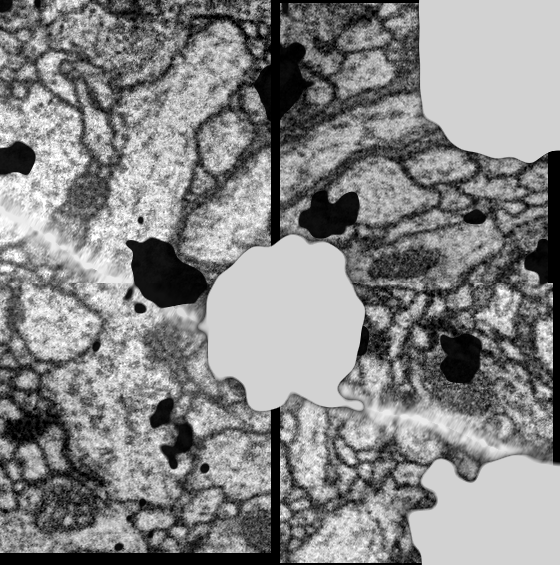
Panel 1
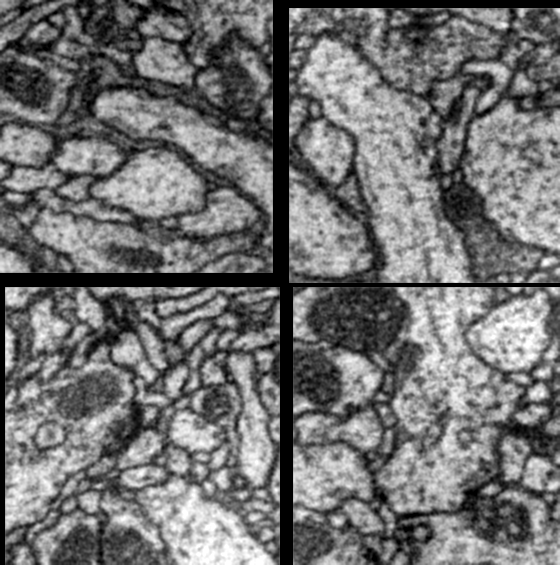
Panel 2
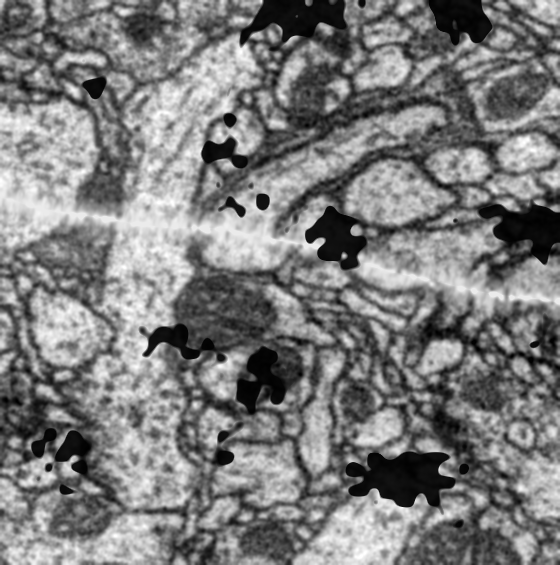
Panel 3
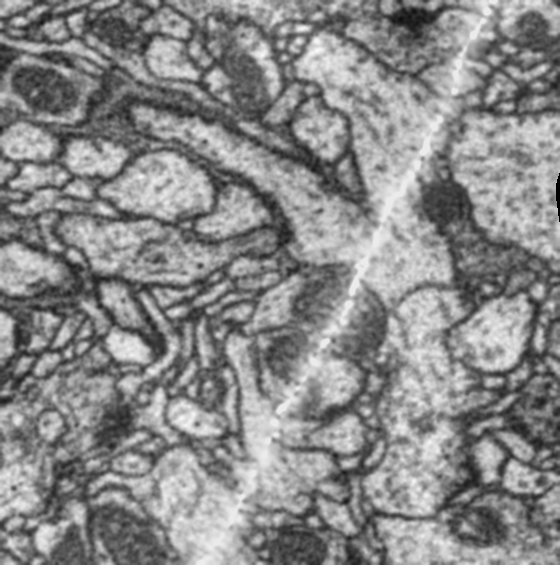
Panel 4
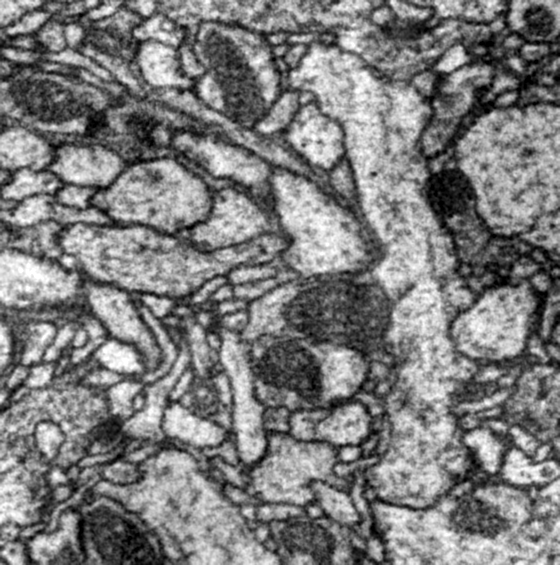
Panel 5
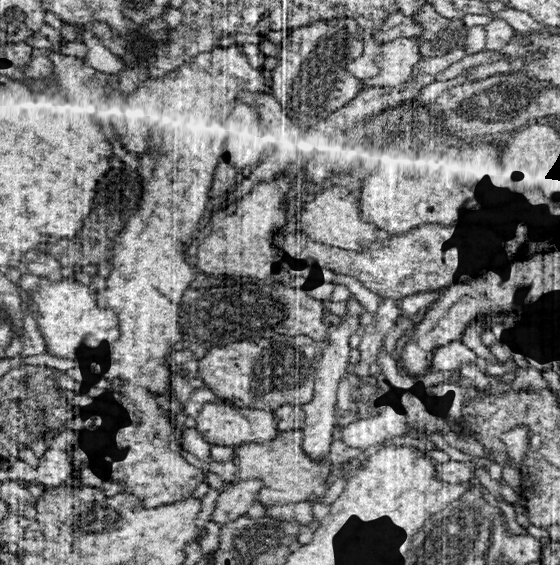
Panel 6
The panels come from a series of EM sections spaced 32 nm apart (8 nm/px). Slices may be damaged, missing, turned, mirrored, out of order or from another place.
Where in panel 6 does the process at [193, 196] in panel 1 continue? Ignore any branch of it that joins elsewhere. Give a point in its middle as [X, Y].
[227, 176]

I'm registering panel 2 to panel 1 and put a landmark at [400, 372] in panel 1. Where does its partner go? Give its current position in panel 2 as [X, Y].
[149, 382]

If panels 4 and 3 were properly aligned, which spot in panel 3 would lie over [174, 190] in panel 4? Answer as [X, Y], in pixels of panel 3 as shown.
[382, 198]

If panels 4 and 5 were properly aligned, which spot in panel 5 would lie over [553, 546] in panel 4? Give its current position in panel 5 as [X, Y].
[557, 537]

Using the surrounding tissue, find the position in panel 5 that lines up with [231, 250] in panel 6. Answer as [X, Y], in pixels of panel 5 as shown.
[336, 250]

